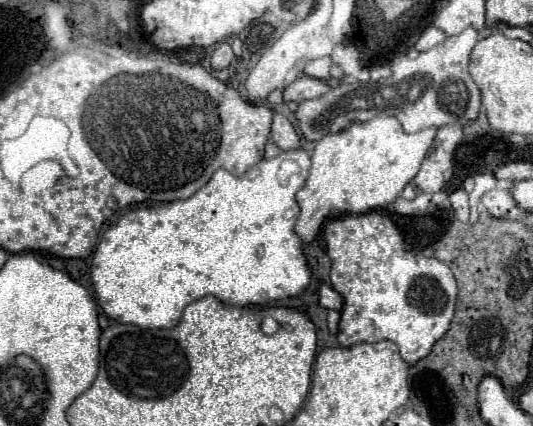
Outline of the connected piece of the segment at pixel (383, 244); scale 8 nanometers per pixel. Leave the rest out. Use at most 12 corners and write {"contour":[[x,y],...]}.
{"contour":[[383,212],[330,218],[339,344],[425,358],[457,284]]}

